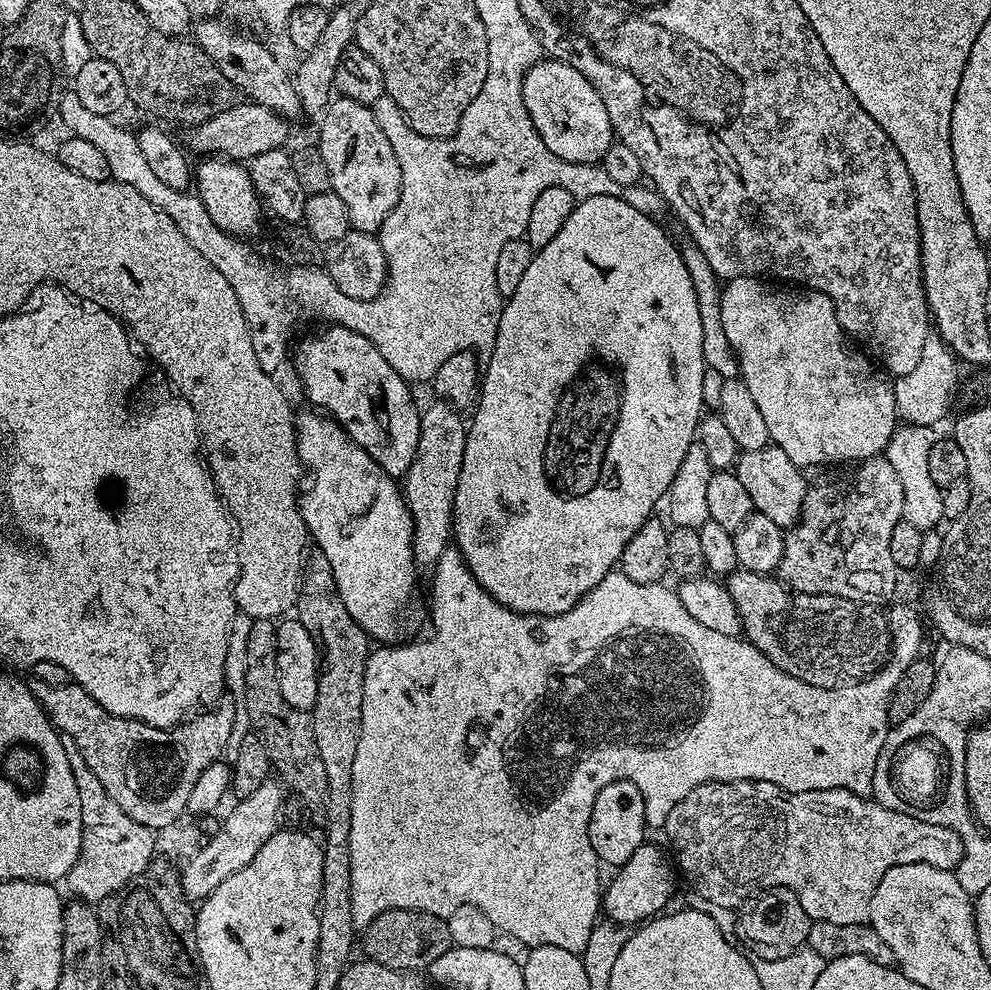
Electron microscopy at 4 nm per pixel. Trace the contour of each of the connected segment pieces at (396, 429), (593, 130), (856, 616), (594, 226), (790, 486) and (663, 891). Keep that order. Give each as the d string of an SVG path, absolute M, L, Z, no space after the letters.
M341 324L324 326L321 332L306 337L297 346L296 372L300 375L300 384L304 387L309 402L312 403L309 405L323 410L335 420L354 443L362 446L362 450L366 450L366 454L370 454L370 458L374 458L374 462L382 466L382 470L393 474L408 471L418 450L421 409L416 408L412 401L409 381L398 375L394 366L390 366L390 362L386 362L386 358L378 354L378 350L368 339L354 330L343 328Z
M551 58L537 60L524 76L523 94L526 110L542 142L546 142L548 149L558 158L575 164L600 164L603 161L614 142L610 114L606 114L606 106L602 98L598 98L598 90L594 90L594 86L590 86L590 82L582 74L578 74L574 66Z
M737 570L727 577L726 587L740 615L742 632L747 640L751 642L759 652L766 654L766 658L770 658L770 662L774 662L774 666L778 666L786 674L790 674L794 678L798 678L807 684L813 684L819 688L839 688L841 684L855 684L861 680L867 680L868 677L873 676L879 668L884 667L884 663L888 661L888 657L893 649L892 630L888 626L888 616L885 615L885 613L880 613L883 611L881 611L879 607L870 604L856 604L852 600L843 600L837 596L807 596L805 592L793 592L791 588L785 586L779 579L773 578L771 575L763 572Z
M591 196L579 201L576 208L566 218L566 223L562 225L562 230L554 234L554 238L546 247L539 249L533 255L530 267L526 269L526 274L514 290L514 294L507 297L504 309L498 322L498 334L492 347L492 351L486 360L486 367L482 372L482 383L478 389L478 399L474 405L474 411L470 416L470 423L467 425L468 437L466 438L466 450L462 458L460 467L460 477L458 478L458 490L456 491L456 506L452 514L452 540L454 546L460 551L460 557L466 562L466 566L472 571L472 577L482 585L492 597L502 606L506 606L512 612L522 612L534 616L560 616L564 612L569 612L587 592L594 590L598 582L602 582L619 565L620 555L626 550L626 542L638 534L638 530L647 520L653 519L656 503L663 501L668 495L668 487L674 482L674 476L678 473L678 466L682 463L682 458L686 455L686 450L690 449L693 441L697 439L697 428L700 424L702 413L705 411L704 399L702 398L702 374L705 370L704 355L702 354L702 314L698 314L698 298L694 290L694 282L690 278L690 270L686 270L686 262L682 262L680 249L672 240L659 228L657 221L651 216L642 214L634 210L634 206L628 204L627 199L620 196Z
M769 446L757 452L740 452L734 465L738 482L750 494L752 507L759 515L770 518L782 530L787 530L797 523L800 511L804 509L804 499L810 487L809 481L804 481L805 473L782 449Z
M651 842L640 844L632 857L625 864L619 865L617 872L620 873L609 882L608 888L606 884L602 892L602 912L611 923L636 926L661 915L671 905L668 903L671 902L672 891L676 888L678 872L669 853L661 848Z

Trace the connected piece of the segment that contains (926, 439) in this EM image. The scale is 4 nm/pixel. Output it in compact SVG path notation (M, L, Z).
M901 423L890 438L886 455L890 466L898 473L898 482L902 482L902 519L910 522L910 526L918 526L922 530L932 530L937 527L936 523L944 520L942 510L943 491L930 478L930 465L926 458L930 454L930 446L938 439L938 432L935 427L927 428L917 424Z

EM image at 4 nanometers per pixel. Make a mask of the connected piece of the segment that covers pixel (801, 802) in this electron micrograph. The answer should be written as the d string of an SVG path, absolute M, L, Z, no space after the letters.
M761 780L710 782L690 790L690 794L686 794L686 798L682 798L682 802L678 802L678 806L674 806L674 810L670 810L662 832L663 835L668 835L669 845L667 844L667 847L674 857L675 867L682 873L683 879L685 876L692 883L693 889L691 891L695 895L701 896L704 900L714 902L723 908L736 910L745 901L751 900L765 890L788 888L797 895L802 908L811 921L821 920L822 922L834 922L835 924L862 924L867 921L868 911L870 910L870 898L874 898L874 890L878 890L878 882L882 882L882 874L886 874L886 870L890 870L894 866L925 864L926 866L934 866L938 870L950 872L960 865L960 859L964 853L962 842L958 838L958 834L954 834L954 830L937 824L931 819L919 821L918 818L912 818L909 814L899 813L898 810L886 810L886 806L876 803L875 800L848 792L845 788L787 792L770 782L762 782Z

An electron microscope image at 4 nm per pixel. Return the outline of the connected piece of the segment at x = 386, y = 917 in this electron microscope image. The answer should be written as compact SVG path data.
M397 908L382 913L372 924L365 927L362 948L363 944L363 953L367 957L375 958L379 964L384 964L387 968L396 968L400 972L414 973L426 970L432 965L434 958L442 958L446 950L454 947L445 917Z

